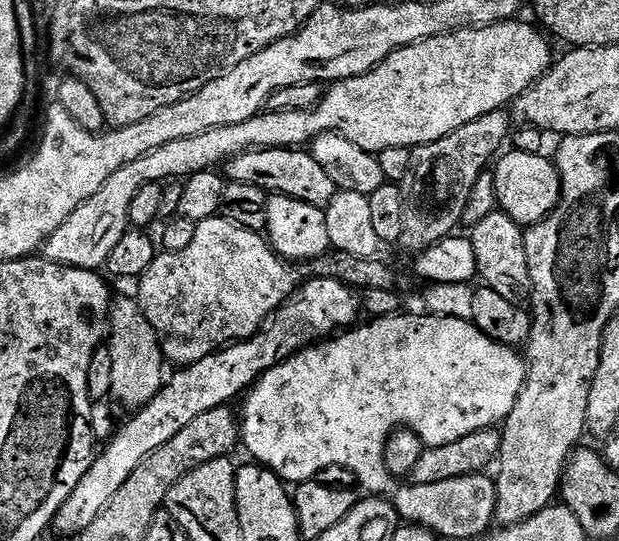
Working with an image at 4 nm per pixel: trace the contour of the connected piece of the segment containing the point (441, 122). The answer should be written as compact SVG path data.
M518 21L497 22L491 26L457 30L451 34L432 36L411 46L400 47L367 74L333 83L323 93L321 102L310 110L263 112L252 120L244 120L244 124L217 126L208 132L200 132L200 136L184 136L184 140L171 140L169 144L160 144L160 148L144 152L140 160L124 164L120 172L112 172L112 176L108 176L100 192L96 192L96 196L80 204L80 208L76 208L76 212L72 212L72 216L68 216L68 220L64 220L64 224L60 224L56 232L52 232L44 247L44 257L49 262L74 266L77 270L97 271L105 267L108 256L112 256L112 248L116 248L116 244L120 244L120 240L126 235L126 231L131 229L130 209L136 192L140 192L140 188L149 182L162 184L170 179L185 180L191 174L221 167L230 159L237 158L239 154L246 154L249 150L302 148L328 132L342 134L343 137L352 140L352 144L360 144L360 148L364 148L370 154L378 155L384 148L397 146L426 146L429 142L435 142L456 132L456 128L464 128L464 124L480 116L509 107L509 102L517 103L522 93L531 90L552 65L551 39L537 25L529 26L526 22Z

